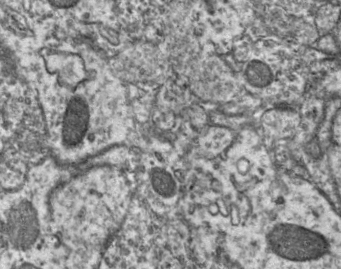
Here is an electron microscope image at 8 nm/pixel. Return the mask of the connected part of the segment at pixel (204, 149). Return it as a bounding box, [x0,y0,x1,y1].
[193,123,236,159]

